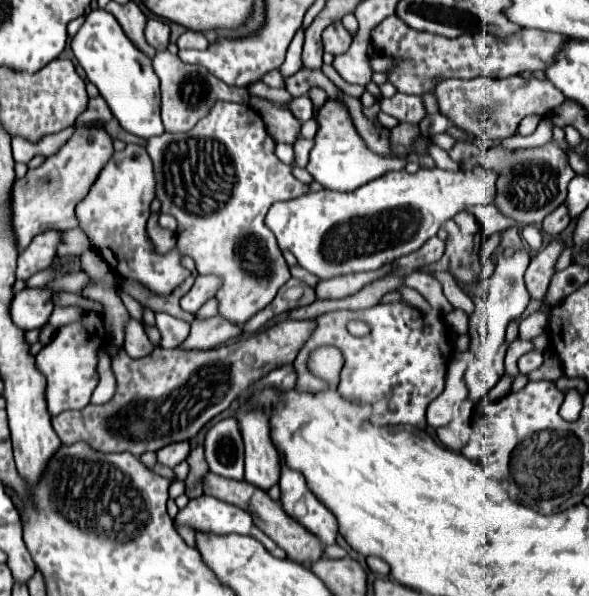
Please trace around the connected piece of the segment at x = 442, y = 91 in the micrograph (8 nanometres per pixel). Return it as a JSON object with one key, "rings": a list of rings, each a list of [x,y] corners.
{"rings":[[[521,75],[509,79],[445,79],[435,87],[435,99],[439,113],[445,115],[451,125],[463,129],[469,135],[475,135],[481,141],[499,141],[515,135],[519,121],[527,115],[549,115],[555,107],[567,101],[567,97],[553,87],[549,81],[541,79],[523,79]]]}

